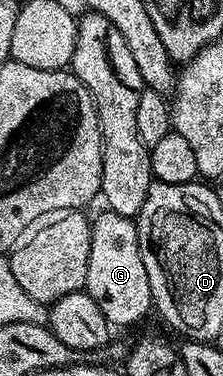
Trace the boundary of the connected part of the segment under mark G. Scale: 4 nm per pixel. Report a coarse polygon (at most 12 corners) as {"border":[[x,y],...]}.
{"border":[[91,217],[84,288],[117,329],[153,311],[135,219]]}

